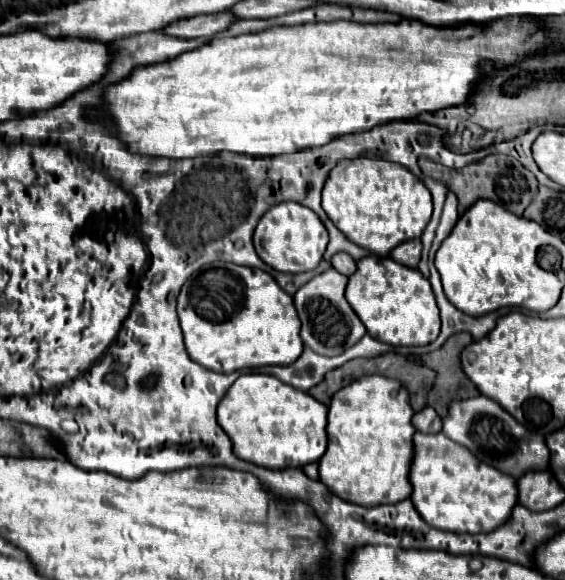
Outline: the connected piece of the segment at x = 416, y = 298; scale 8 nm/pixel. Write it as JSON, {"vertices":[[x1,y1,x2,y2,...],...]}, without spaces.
{"vertices":[[367,255,367,257,359,259,357,271,349,277,345,297,347,297,349,305,353,307,353,311,357,313,357,317,367,327,367,333,383,343,389,343,395,347,399,347,399,345,407,345,407,347,409,345,429,345,439,335,439,327,441,327,439,309,437,309,435,295,433,295,429,281,421,275,421,271,407,269,405,265,399,265,397,261,393,261,391,257]]}

